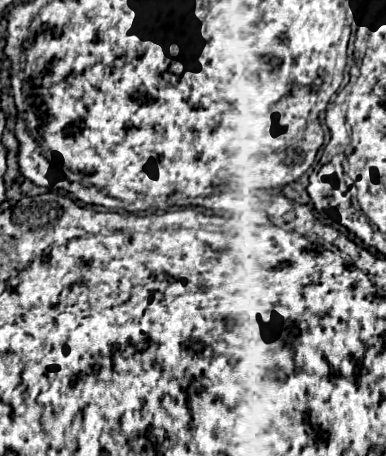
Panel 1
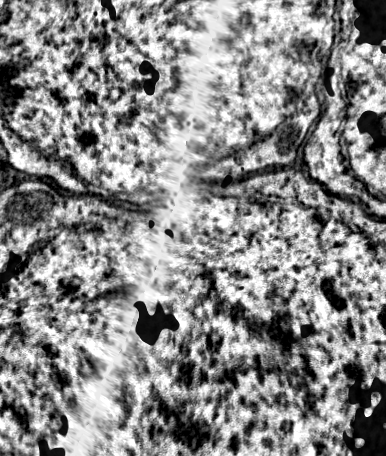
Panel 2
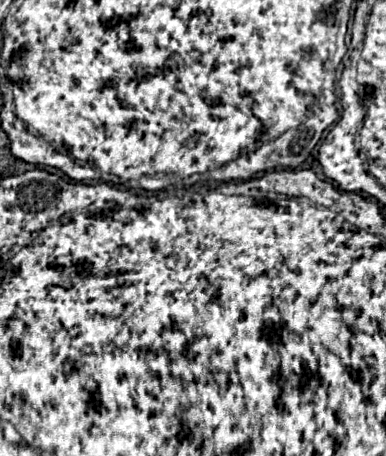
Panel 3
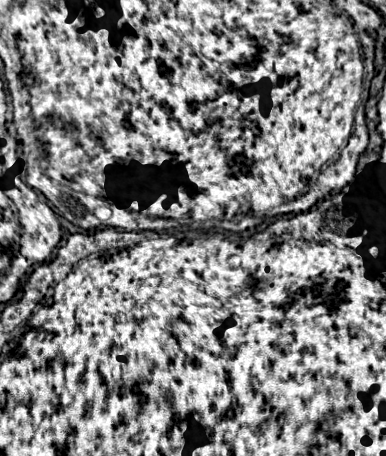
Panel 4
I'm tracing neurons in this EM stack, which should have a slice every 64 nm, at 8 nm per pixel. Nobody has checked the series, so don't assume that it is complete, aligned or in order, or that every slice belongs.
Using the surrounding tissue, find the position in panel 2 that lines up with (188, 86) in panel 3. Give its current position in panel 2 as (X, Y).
(160, 103)

